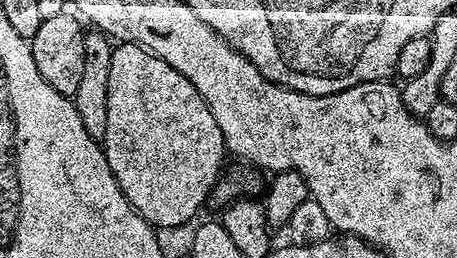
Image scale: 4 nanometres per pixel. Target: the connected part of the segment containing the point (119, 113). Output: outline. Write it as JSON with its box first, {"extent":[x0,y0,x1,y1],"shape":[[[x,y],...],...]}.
{"extent":[102,42,226,231],"shape":[[[121,42],[112,47],[110,80],[106,92],[106,132],[102,139],[102,145],[106,160],[110,164],[110,172],[114,172],[114,176],[118,180],[118,188],[122,188],[128,203],[153,228],[159,228],[161,231],[163,231],[162,229],[172,230],[175,226],[186,225],[203,208],[204,201],[210,198],[218,179],[221,177],[222,171],[220,169],[224,166],[224,158],[226,159],[222,128],[218,128],[218,120],[214,120],[214,112],[210,112],[206,100],[202,100],[202,96],[198,96],[198,88],[194,88],[194,84],[190,84],[190,80],[186,80],[186,76],[182,76],[182,72],[174,72],[174,68],[170,68],[170,64],[166,64],[166,60],[162,60],[157,54],[151,54],[149,50],[144,46],[139,46],[137,42]]]}

